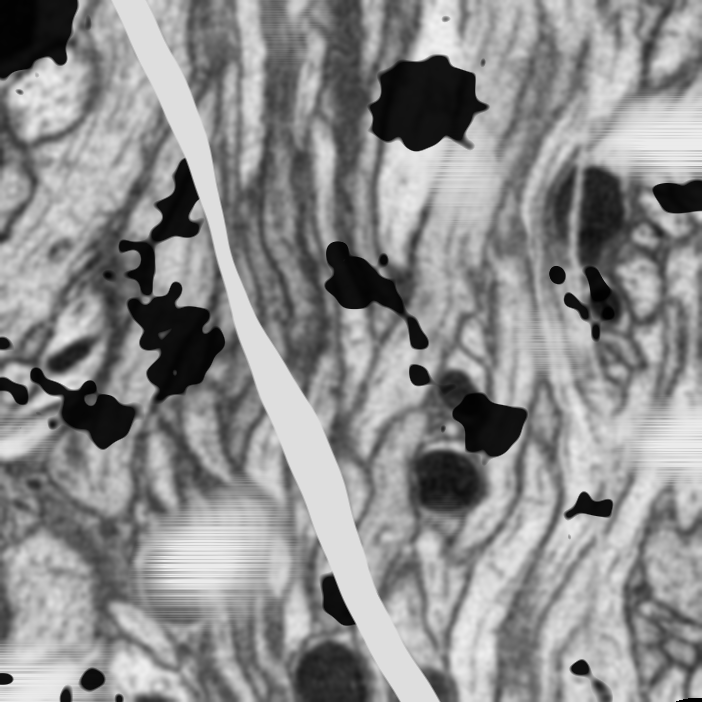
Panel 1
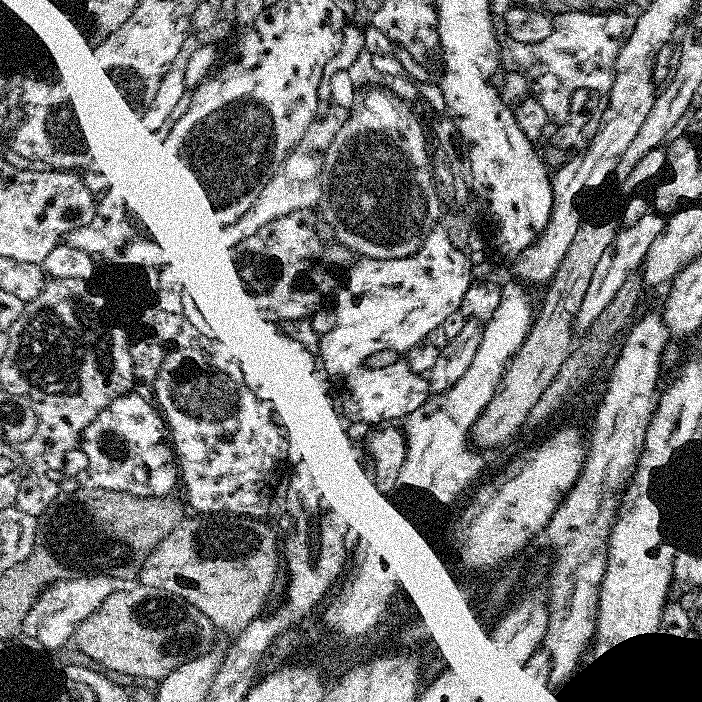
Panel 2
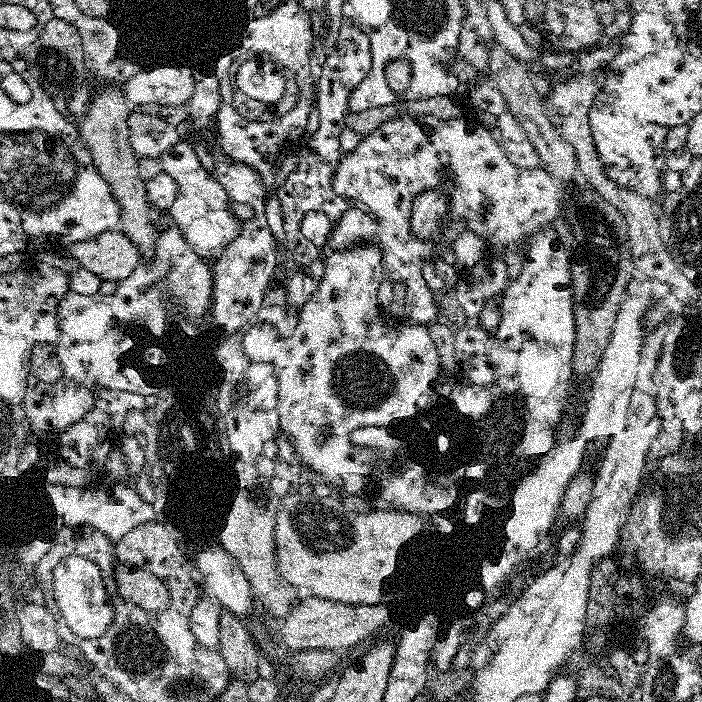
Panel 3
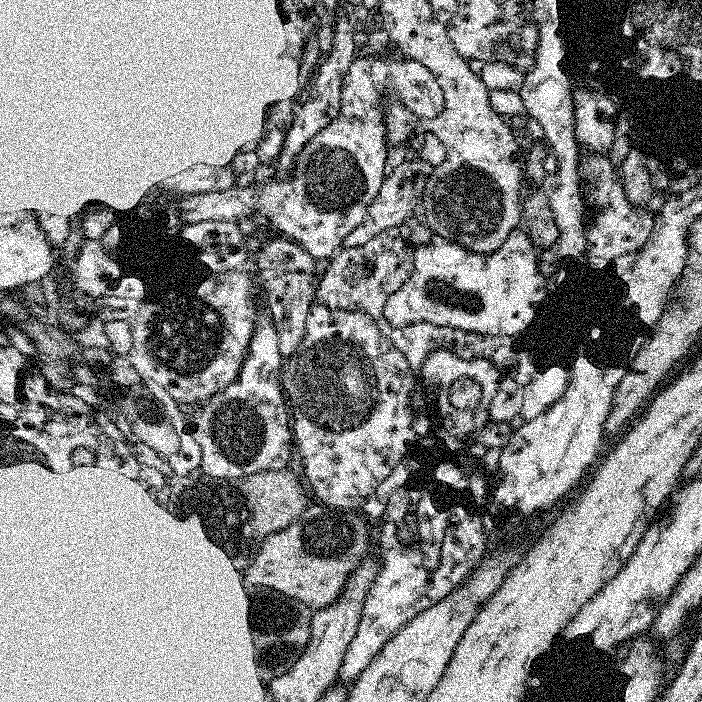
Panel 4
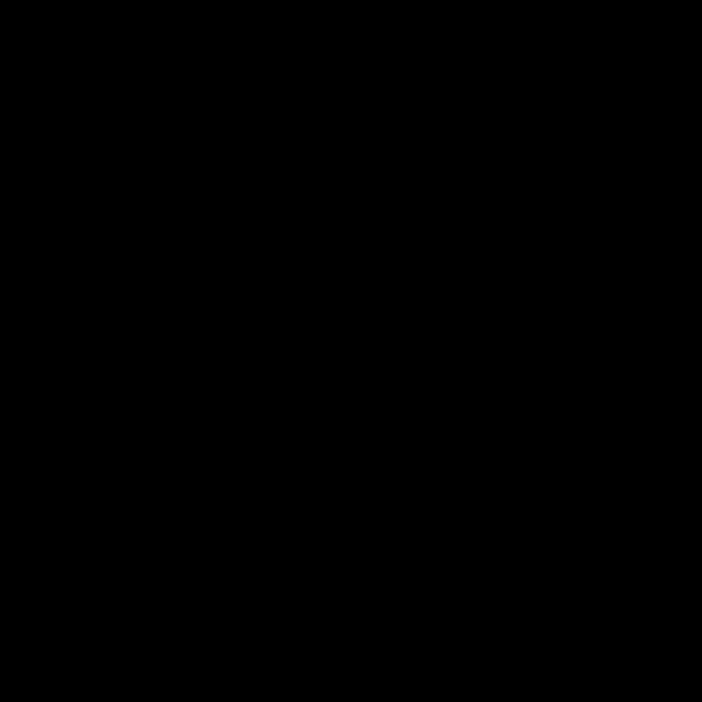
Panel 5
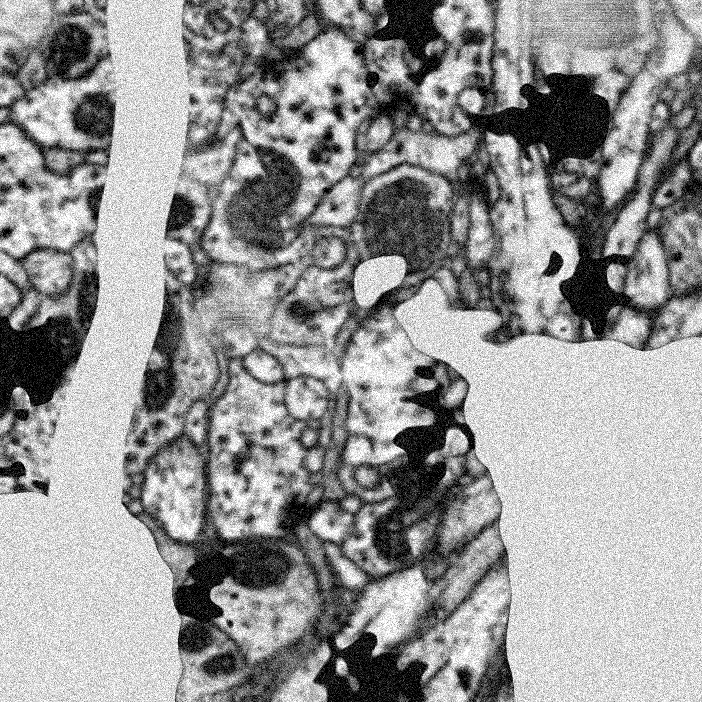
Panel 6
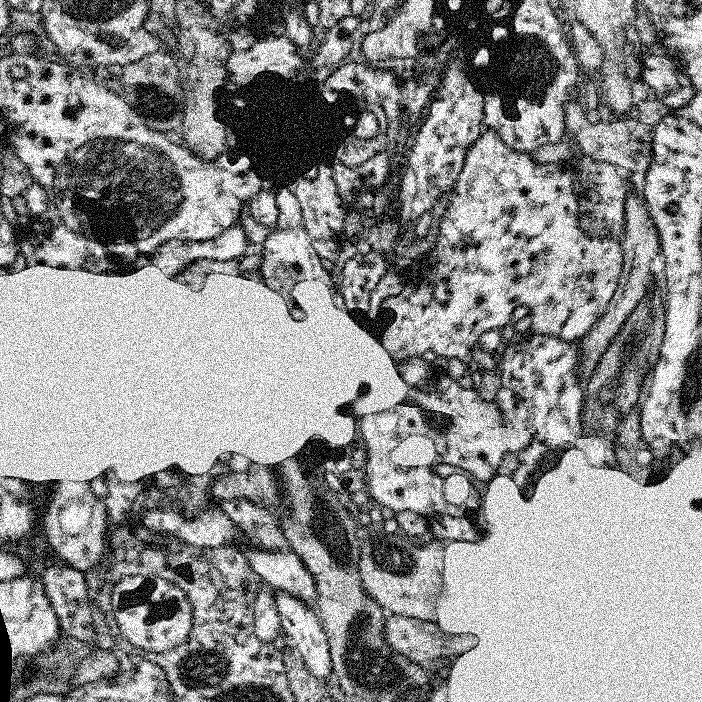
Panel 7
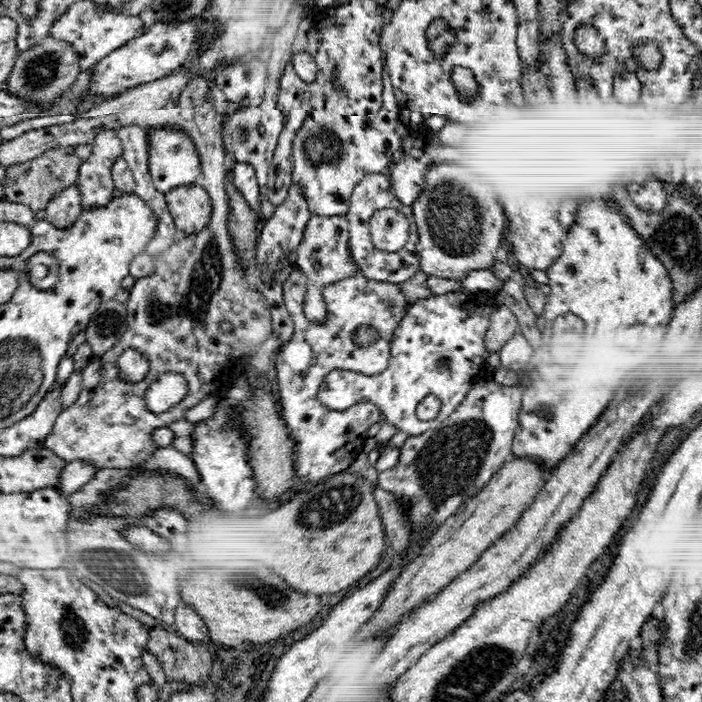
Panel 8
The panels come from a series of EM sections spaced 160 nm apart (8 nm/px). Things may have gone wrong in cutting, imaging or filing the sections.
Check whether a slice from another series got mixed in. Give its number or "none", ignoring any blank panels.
1

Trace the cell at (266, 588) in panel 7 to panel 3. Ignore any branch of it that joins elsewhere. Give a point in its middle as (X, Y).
(204, 622)

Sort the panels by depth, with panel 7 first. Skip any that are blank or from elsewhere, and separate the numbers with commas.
7, 3, 8, 6, 2, 4

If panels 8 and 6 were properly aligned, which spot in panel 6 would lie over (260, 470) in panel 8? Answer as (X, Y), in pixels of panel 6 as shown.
(200, 525)

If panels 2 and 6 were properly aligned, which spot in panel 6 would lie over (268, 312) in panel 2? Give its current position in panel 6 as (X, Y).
(307, 346)

